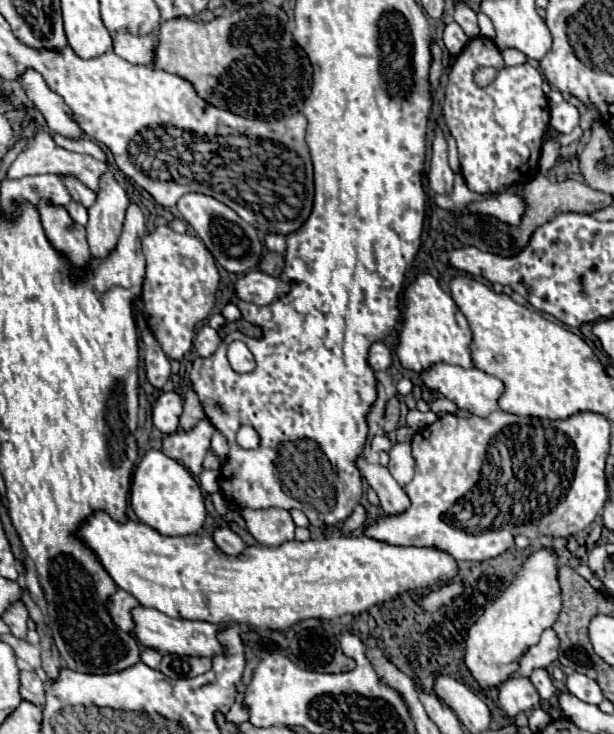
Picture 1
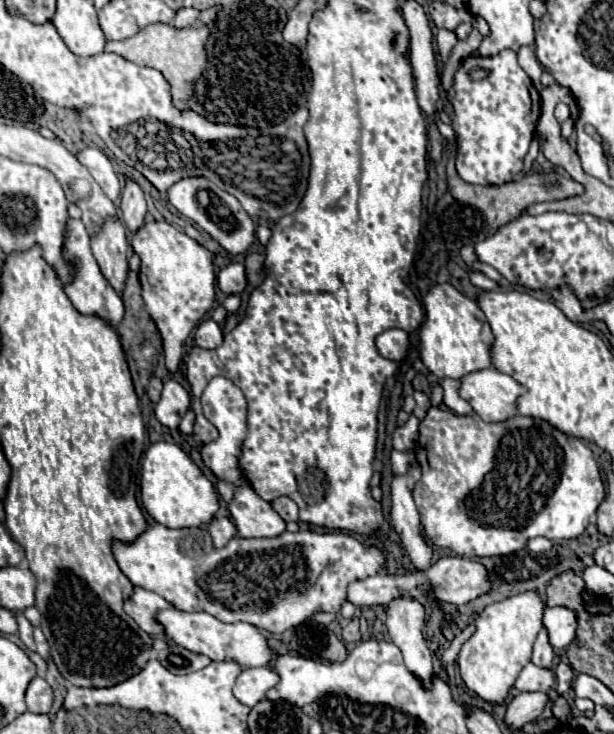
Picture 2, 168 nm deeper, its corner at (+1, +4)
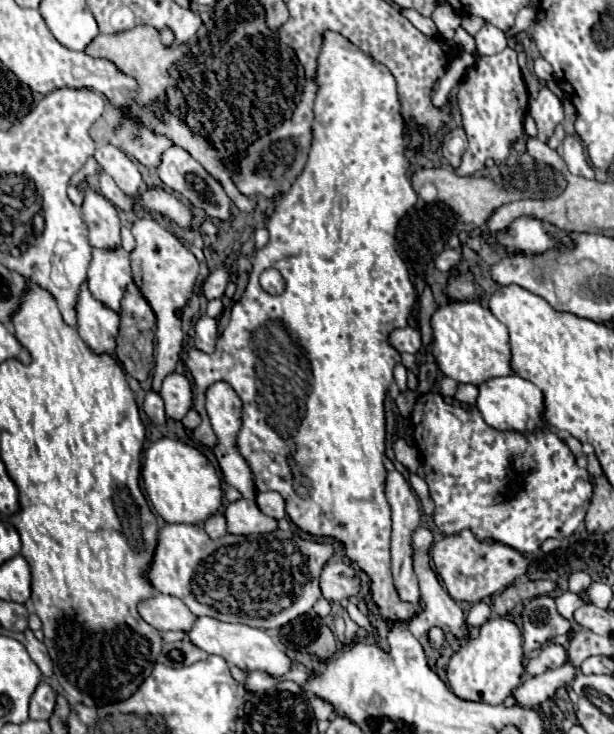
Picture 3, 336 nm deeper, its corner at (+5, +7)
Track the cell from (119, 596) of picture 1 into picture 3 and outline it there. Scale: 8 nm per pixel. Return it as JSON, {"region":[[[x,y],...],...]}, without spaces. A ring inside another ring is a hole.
{"region":[[[156,594],[138,604],[138,614],[158,632],[164,630],[190,630],[194,614],[186,608],[182,600],[168,594]]]}

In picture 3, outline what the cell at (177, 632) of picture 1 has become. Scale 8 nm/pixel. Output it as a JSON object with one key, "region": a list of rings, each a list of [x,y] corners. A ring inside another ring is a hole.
{"region":[[[200,616],[194,620],[192,630],[188,632],[188,640],[194,646],[206,650],[208,654],[218,654],[228,664],[234,664],[234,666],[248,670],[248,672],[250,670],[266,670],[270,674],[280,676],[292,668],[292,660],[282,650],[278,650],[274,640],[264,630],[246,626],[246,624],[228,624],[228,622],[220,622],[216,618],[210,618],[210,616]]]}

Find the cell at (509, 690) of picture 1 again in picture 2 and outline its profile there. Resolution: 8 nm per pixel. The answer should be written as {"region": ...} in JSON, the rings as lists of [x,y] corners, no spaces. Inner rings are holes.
{"region":[[[528,663],[516,683],[514,683],[514,689],[526,693],[526,691],[550,691],[554,685],[554,671],[548,669],[548,667],[538,667],[534,663]]]}

